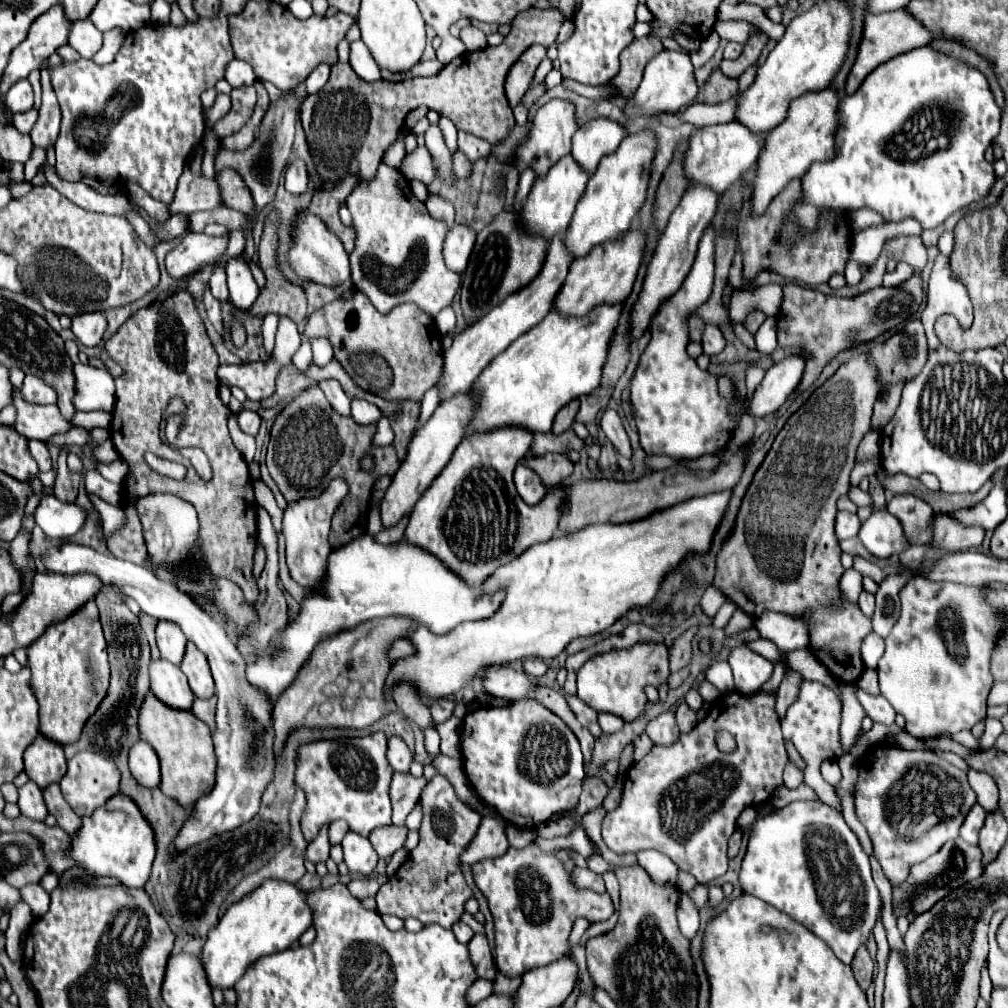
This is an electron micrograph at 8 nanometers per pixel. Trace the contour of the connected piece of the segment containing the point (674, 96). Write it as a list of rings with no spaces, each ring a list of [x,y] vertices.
[[[663,50],[647,64],[641,86],[633,96],[627,98],[623,110],[627,116],[659,116],[663,112],[679,112],[695,100],[697,92],[699,88],[693,78],[693,64],[689,60],[689,54],[677,50]]]

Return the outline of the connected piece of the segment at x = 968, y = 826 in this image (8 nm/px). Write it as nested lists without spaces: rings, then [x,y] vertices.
[[[975,804],[975,806],[969,810],[969,814],[967,814],[967,818],[965,818],[963,826],[961,826],[961,838],[963,838],[965,842],[977,846],[977,842],[979,842],[979,830],[983,828],[985,816],[987,816],[987,812],[985,812],[979,804]]]

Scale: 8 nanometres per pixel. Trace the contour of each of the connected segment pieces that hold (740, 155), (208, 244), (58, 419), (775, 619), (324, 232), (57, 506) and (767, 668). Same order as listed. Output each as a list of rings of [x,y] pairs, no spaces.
[[[739,122],[699,128],[697,132],[693,132],[691,144],[685,156],[685,170],[687,170],[689,180],[705,184],[717,192],[727,190],[735,180],[739,180],[739,176],[747,174],[755,166],[759,152],[765,144],[765,136],[767,134],[751,132],[747,126]]]
[[[187,232],[177,248],[167,252],[165,266],[169,276],[179,278],[191,272],[197,272],[203,264],[213,264],[215,258],[223,256],[227,248],[229,236],[223,238],[209,238],[205,234]]]
[[[13,388],[13,406],[17,410],[15,430],[27,438],[47,442],[49,436],[71,428],[71,424],[59,414],[57,406],[31,404],[23,400],[23,394],[17,388]]]
[[[765,612],[761,618],[755,618],[753,626],[759,630],[759,636],[763,640],[771,640],[781,654],[797,648],[807,648],[807,624],[803,618]]]
[[[297,208],[295,220],[293,220],[293,236],[291,236],[291,248],[287,254],[289,266],[299,276],[299,280],[309,280],[315,284],[325,286],[337,286],[349,280],[349,254],[345,252],[341,240],[327,230],[327,226],[313,214],[309,208]]]
[[[47,496],[35,510],[37,526],[49,538],[75,536],[87,520],[87,510],[79,504],[63,504],[55,496]]]
[[[745,644],[735,646],[729,654],[729,666],[735,676],[735,686],[741,694],[759,690],[773,674],[773,662],[749,650]]]

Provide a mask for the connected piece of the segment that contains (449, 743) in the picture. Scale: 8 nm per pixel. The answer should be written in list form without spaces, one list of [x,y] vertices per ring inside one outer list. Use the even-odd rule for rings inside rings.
[[[451,716],[443,724],[437,724],[435,730],[441,736],[441,752],[453,758],[461,760],[461,750],[459,750],[459,730],[461,730],[461,718]]]

